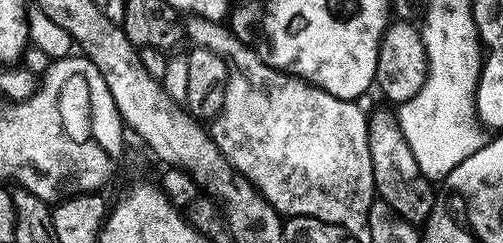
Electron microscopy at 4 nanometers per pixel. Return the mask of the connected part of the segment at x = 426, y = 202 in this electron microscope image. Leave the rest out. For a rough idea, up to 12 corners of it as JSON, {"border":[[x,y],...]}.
{"border":[[396,111],[367,116],[376,195],[421,226],[435,188]]}

